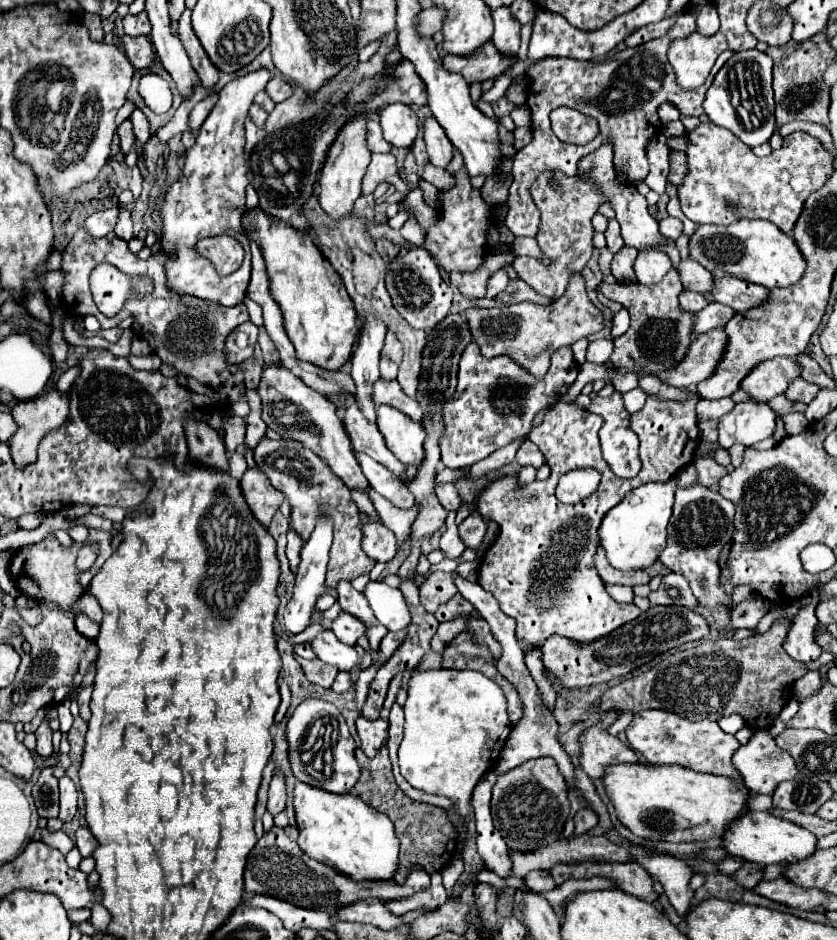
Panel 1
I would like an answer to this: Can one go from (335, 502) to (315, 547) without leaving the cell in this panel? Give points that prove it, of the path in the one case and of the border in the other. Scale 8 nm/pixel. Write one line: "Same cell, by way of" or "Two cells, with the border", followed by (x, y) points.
Two cells, with the border (324, 511), (328, 512), (329, 515), (334, 519), (333, 544), (330, 550), (329, 562), (327, 565), (326, 584), (335, 589)

